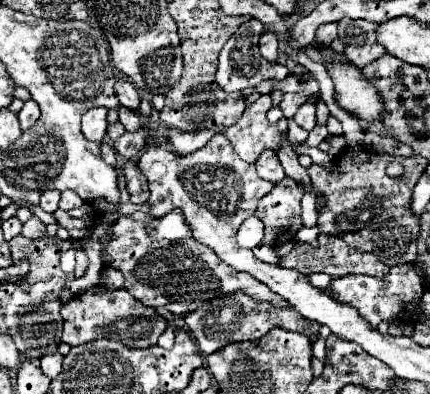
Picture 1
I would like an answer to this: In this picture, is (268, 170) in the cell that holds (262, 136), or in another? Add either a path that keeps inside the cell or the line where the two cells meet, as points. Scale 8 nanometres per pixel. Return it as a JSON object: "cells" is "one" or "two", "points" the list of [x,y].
{"cells":"two","points":[[255,164],[258,162],[258,159],[262,156],[262,153],[266,152],[267,150],[270,150],[271,152],[278,154]]}

